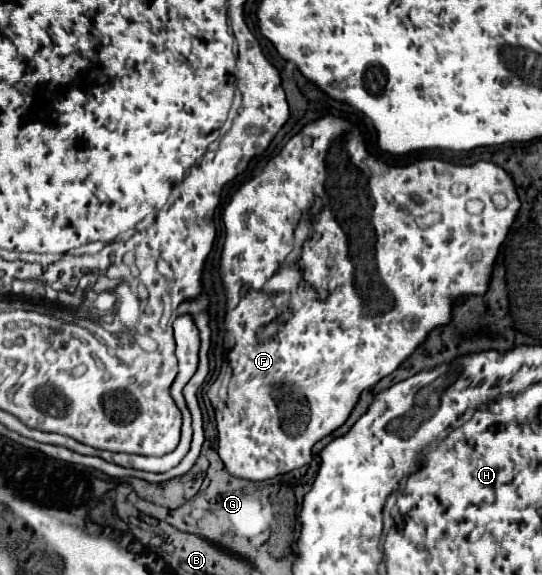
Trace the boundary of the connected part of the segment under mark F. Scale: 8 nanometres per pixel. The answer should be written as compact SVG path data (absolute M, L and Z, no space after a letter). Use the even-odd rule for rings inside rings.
M324 116L316 122L310 122L294 138L290 138L286 142L286 146L282 148L282 152L266 164L266 168L262 170L260 176L248 180L246 184L242 184L236 190L230 204L226 206L226 214L222 216L224 226L226 226L226 240L224 240L224 250L222 250L220 274L222 274L224 288L226 288L226 338L224 338L224 344L228 348L228 366L224 366L224 372L230 370L230 374L220 372L216 382L210 386L208 396L210 396L212 406L216 410L218 454L222 458L226 470L236 478L262 482L262 480L270 480L274 476L288 474L296 468L310 464L314 444L318 440L322 440L324 436L332 434L336 428L340 428L346 422L354 404L358 402L360 392L374 386L384 376L392 374L400 366L400 362L404 362L416 350L416 346L424 342L426 334L432 328L450 322L450 306L456 298L460 298L462 294L466 296L466 294L484 294L486 292L486 282L490 278L494 258L496 258L498 248L504 242L514 218L516 218L518 208L520 208L520 200L518 200L512 178L500 166L496 166L492 162L478 162L474 166L450 166L442 160L428 158L428 160L418 160L416 164L410 164L404 168L392 168L384 162L378 162L374 156L368 154L362 134L352 122L336 118L336 116ZM474 198L484 202L484 210L478 216L466 212L466 202L474 200ZM312 210L314 210L314 220L310 220L312 232L308 234L308 240L302 246L302 254L296 262L296 266L302 270L300 286L294 292L264 294L262 286L276 274L278 266L286 260L286 256L294 248L296 222L300 220L300 216L304 212L312 216ZM314 288L326 290L328 298L320 298L314 292ZM292 294L298 294L298 306L294 306ZM288 310L292 312L290 324L280 324L278 332L272 338L260 338L260 332Z

